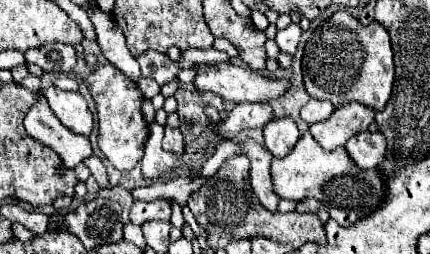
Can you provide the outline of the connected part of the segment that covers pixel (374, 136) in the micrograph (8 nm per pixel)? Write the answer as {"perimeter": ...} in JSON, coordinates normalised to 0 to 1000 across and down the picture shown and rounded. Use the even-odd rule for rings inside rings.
{"perimeter":[[[844,516],[802,563],[807,602],[840,665],[872,665],[900,618],[900,555],[886,516]]]}

